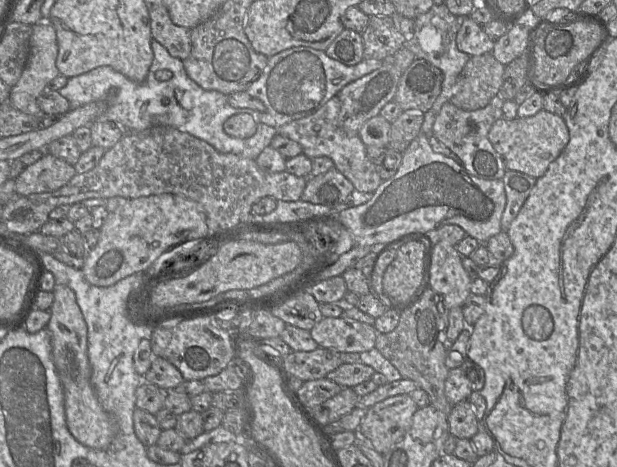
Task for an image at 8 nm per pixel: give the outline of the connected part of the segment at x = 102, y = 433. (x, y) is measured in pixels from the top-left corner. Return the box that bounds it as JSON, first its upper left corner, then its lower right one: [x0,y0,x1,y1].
[47,284,117,450]

